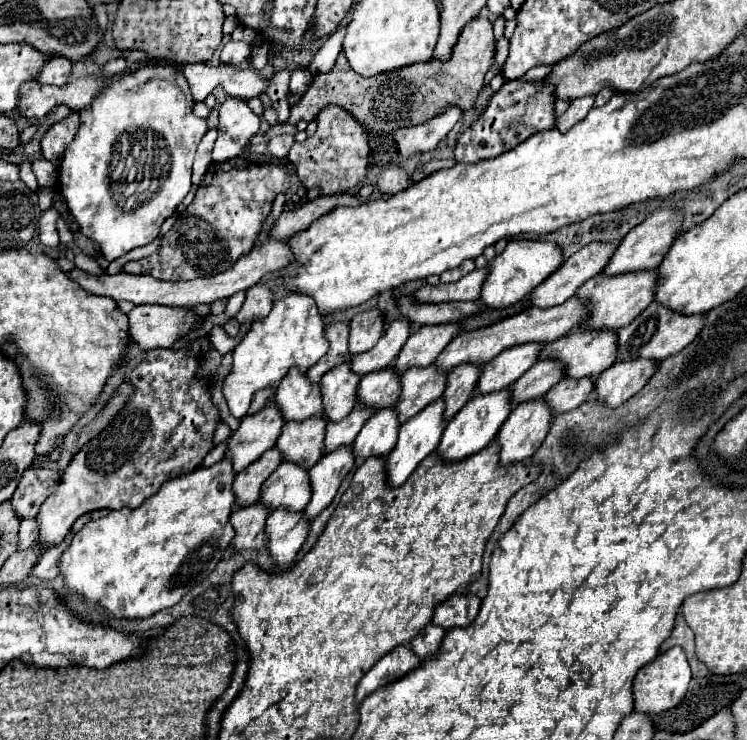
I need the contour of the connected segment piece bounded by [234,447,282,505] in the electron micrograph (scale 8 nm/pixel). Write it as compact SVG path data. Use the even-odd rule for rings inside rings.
M276 447L268 449L256 463L242 469L234 479L234 493L238 505L252 505L260 499L260 491L264 481L276 471L282 463L282 453Z

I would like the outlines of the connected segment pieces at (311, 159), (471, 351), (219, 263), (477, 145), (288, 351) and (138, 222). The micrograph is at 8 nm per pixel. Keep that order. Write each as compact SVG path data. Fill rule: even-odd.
M328 105L320 111L318 131L306 139L306 143L294 143L288 159L296 167L296 173L306 189L318 185L322 195L340 193L346 189L354 189L368 173L368 133L358 125L358 121L338 105Z
M570 297L568 301L564 301L558 307L546 307L546 309L538 309L538 307L528 307L518 315L506 317L494 325L476 329L476 331L466 331L460 333L436 359L436 365L444 371L450 371L452 367L468 361L468 363L478 363L478 365L486 365L488 361L492 361L500 351L510 349L514 345L522 345L522 343L530 343L530 341L538 341L538 343L550 343L556 341L558 337L566 335L568 331L574 329L574 325L578 325L578 321L582 321L582 301L574 301L574 297Z
M244 157L210 163L194 201L178 215L174 227L162 237L160 247L140 261L128 261L124 271L132 275L152 275L162 281L190 281L214 277L230 269L242 255L250 253L266 225L276 195L286 193L288 187L290 177L276 163L252 163Z
M544 79L538 81L506 81L498 93L490 99L490 105L480 115L480 119L456 141L456 161L464 163L476 163L488 157L494 157L500 153L506 153L532 137L534 133L540 133L544 129L550 129L556 123L554 113L554 93L542 85Z
M286 293L274 301L270 313L252 325L244 335L242 343L234 349L232 373L224 379L224 397L232 416L241 420L252 403L258 389L276 387L278 381L290 371L290 367L300 367L308 371L322 355L328 351L328 341L324 337L324 317L318 313L312 297L302 297L302 293ZM232 407L232 410L230 410Z
M146 65L146 69L140 69L138 73L122 73L110 89L102 89L102 93L98 93L98 97L80 111L80 129L64 151L64 159L60 163L60 193L76 223L82 227L82 233L100 243L102 255L108 261L154 241L160 225L188 195L192 185L192 159L200 139L208 131L206 121L196 117L192 107L194 99L180 69ZM156 73L174 73L174 77L162 79Z

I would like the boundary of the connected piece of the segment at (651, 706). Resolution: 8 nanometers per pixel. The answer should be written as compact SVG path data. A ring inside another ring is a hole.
M672 647L670 651L660 653L650 665L644 665L634 679L634 711L644 715L656 715L676 707L684 699L688 683L690 683L690 665L686 661L684 651L680 647Z

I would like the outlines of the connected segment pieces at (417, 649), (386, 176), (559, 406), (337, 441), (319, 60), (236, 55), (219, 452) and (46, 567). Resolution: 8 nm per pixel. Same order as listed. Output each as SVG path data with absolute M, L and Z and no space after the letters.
M428 623L414 639L412 639L412 649L414 653L420 657L420 659L426 659L430 657L432 653L438 651L442 639L444 639L444 629L434 625L434 623Z
M388 167L378 175L376 187L386 195L396 195L410 187L410 177L400 167Z
M564 377L558 385L554 385L544 401L550 405L552 413L566 413L570 409L576 409L578 405L582 405L590 395L594 393L594 379L584 379L582 381L570 381L568 377Z
M358 405L348 417L344 417L342 421L334 421L328 423L326 429L326 453L342 447L342 445L352 445L356 439L356 433L364 427L364 423L368 421L368 417L372 417L370 409L362 409L362 405Z
M338 27L338 29L324 41L324 45L314 53L312 61L308 63L308 71L310 71L312 75L328 73L328 71L334 67L336 57L340 55L340 49L342 49L344 33L346 33L346 29L344 29L344 27Z
M228 41L222 49L222 63L226 65L242 65L250 57L252 45L248 41Z
M227 442L219 444L217 447L214 448L214 450L211 450L210 453L208 453L208 455L202 462L201 467L209 467L210 465L213 465L215 462L220 461L223 458L226 449Z
M68 533L68 537L64 537L64 541L60 541L60 545L50 545L44 555L40 557L38 565L34 567L34 575L42 577L42 579L54 579L58 575L58 557L62 557L62 549L66 549L66 545L70 545L74 533Z

